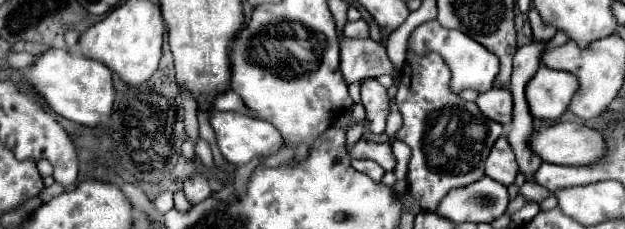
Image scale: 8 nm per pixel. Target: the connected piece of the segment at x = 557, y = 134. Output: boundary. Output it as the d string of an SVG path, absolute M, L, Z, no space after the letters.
M559 122L549 128L539 128L535 138L531 138L531 148L551 164L565 164L565 166L589 166L599 162L607 154L607 144L603 134L591 126L575 124L575 122Z

